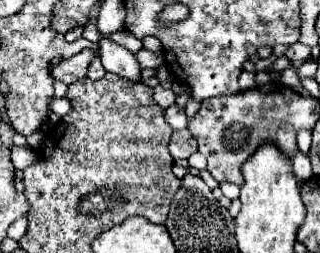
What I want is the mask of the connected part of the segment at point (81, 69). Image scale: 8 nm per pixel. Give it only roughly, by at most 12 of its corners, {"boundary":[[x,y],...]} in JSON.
{"boundary":[[91,49],[57,63],[51,73],[65,85],[87,77]]}

